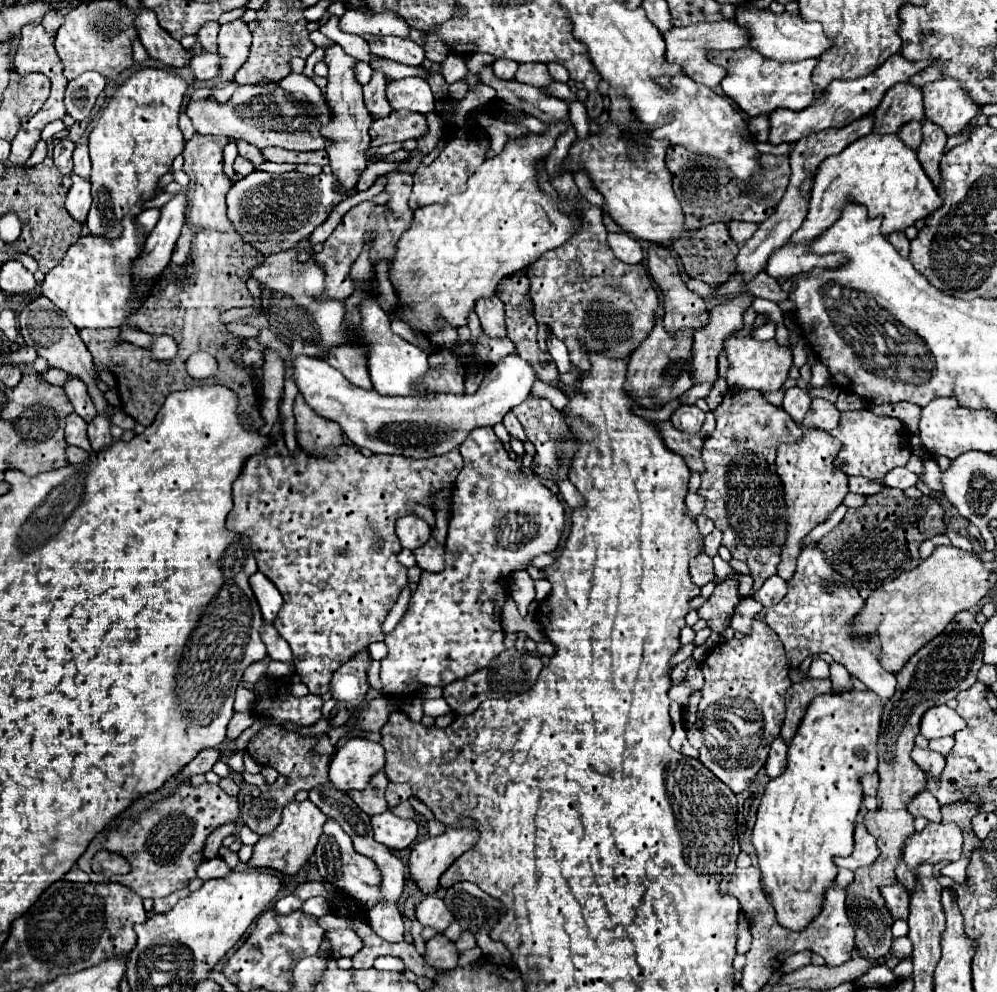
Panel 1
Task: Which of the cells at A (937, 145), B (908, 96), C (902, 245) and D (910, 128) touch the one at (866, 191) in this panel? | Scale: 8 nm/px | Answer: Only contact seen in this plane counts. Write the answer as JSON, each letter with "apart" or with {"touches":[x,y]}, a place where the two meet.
{"A":{"touches":[925,172]},"B":{"touches":[884,133]},"C":{"touches":[894,232]},"D":{"touches":[905,143]}}

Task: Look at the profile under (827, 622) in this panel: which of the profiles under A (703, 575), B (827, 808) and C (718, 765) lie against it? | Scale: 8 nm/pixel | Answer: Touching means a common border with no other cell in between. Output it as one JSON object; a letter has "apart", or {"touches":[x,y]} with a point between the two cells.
{"A":"apart","B":{"touches":[876,694]},"C":{"touches":[777,636]}}

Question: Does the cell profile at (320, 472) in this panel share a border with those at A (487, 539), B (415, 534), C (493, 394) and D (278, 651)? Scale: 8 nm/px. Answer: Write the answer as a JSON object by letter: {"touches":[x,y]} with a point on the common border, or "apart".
{"A":{"touches":[460,470]},"B":{"touches":[395,529]},"C":{"touches":[412,458]},"D":{"touches":[285,640]}}

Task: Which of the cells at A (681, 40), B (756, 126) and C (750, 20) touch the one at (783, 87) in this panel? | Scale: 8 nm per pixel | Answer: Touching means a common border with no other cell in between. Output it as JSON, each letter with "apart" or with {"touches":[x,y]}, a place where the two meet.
{"A":{"touches":[720,64]},"B":{"touches":[757,116]},"C":{"touches":[779,60]}}

